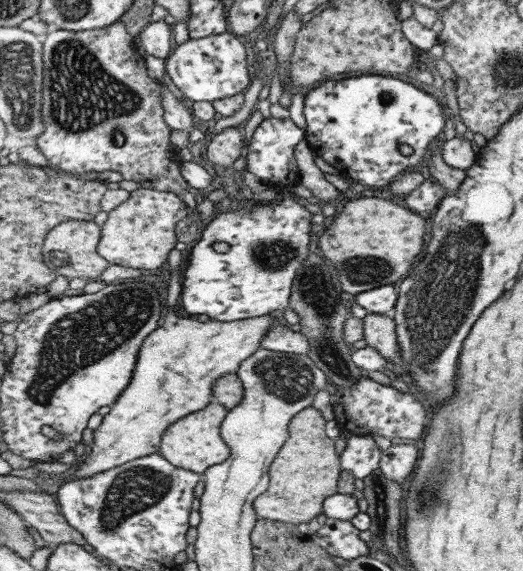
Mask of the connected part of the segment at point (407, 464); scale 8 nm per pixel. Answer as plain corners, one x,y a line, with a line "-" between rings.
396,444
381,452
378,469
387,480
405,485
413,473
417,448
414,444

